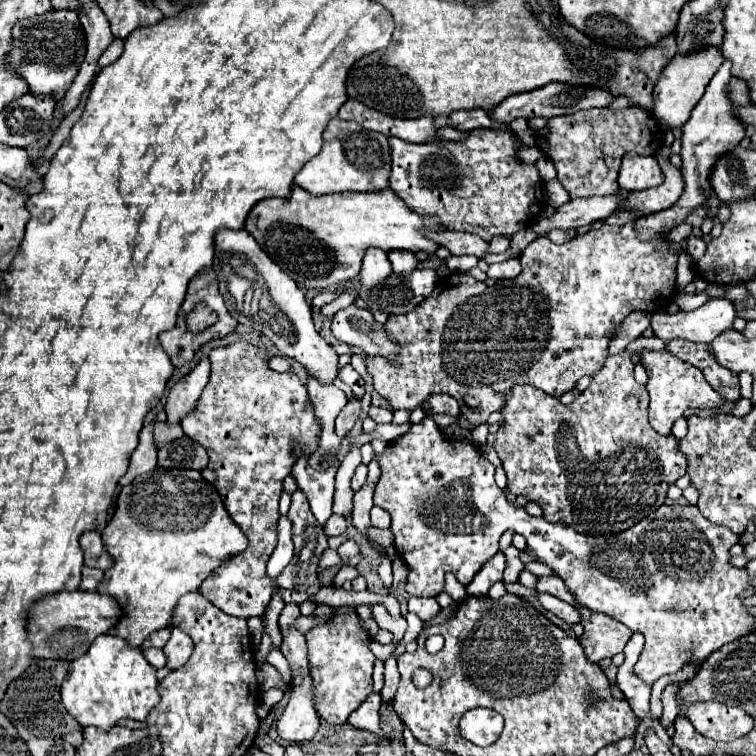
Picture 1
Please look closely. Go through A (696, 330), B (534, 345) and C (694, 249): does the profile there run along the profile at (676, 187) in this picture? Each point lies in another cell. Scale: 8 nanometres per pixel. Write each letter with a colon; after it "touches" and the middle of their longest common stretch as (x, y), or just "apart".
A: apart
B: touches (676, 202)
C: apart

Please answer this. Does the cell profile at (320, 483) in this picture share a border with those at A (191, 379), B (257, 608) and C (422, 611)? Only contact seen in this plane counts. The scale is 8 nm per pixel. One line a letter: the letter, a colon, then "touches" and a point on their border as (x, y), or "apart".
A: apart
B: touches (297, 461)
C: apart

